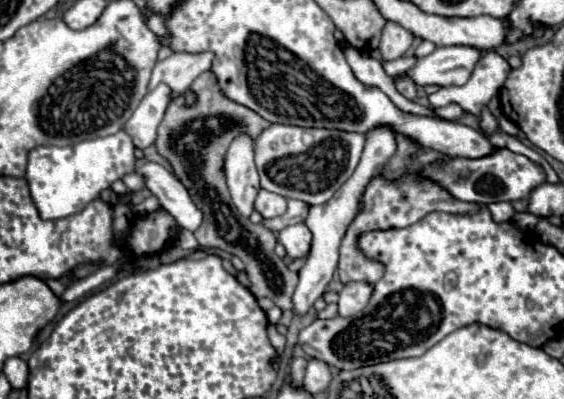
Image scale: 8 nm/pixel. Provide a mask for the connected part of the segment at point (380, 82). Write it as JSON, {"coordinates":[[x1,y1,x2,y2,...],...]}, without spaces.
{"coordinates":[[344,42,344,56,354,72,354,76,366,84,366,86,374,86,374,88,380,88,390,100,394,100,394,104,398,104,398,108,402,108,404,112,422,112,422,114,432,114,432,110,416,104,416,102,410,102,406,100,402,94,396,92,396,86,394,86,394,80,384,72,384,68,380,66,378,60,374,58,364,58,360,56,360,52,350,46,348,42]]}

